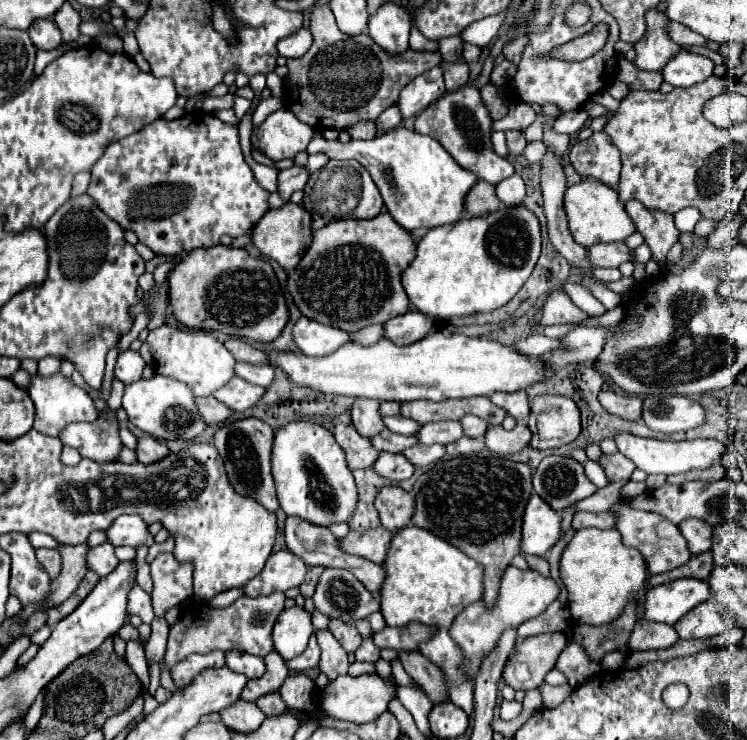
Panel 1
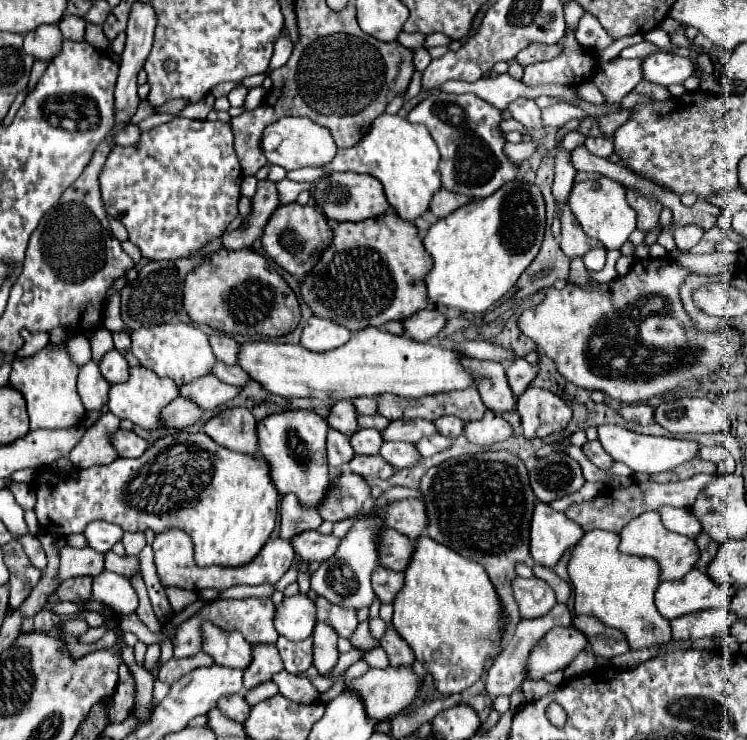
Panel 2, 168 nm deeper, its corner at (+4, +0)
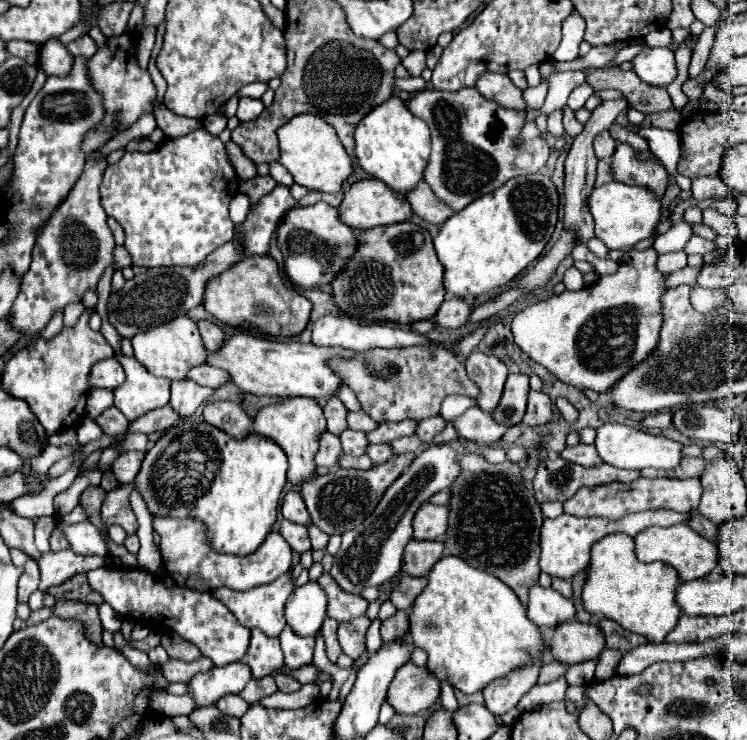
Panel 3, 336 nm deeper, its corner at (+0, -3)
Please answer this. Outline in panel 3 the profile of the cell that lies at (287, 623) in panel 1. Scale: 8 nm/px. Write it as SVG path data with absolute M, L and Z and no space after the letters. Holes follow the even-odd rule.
M316 581L296 587L286 601L286 621L300 635L316 635L326 617L326 593Z

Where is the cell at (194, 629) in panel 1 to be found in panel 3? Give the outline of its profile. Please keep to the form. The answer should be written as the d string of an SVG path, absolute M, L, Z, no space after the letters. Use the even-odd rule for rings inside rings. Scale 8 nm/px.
M284 573L280 575L276 581L268 583L268 585L258 585L254 589L248 589L248 591L232 591L232 589L216 589L214 595L236 615L236 619L252 629L252 627L258 627L262 629L266 635L270 637L278 637L280 635L280 629L284 629L286 625L286 619L284 619L284 603L286 599L290 597L290 593L294 591L294 579L292 579L292 573Z

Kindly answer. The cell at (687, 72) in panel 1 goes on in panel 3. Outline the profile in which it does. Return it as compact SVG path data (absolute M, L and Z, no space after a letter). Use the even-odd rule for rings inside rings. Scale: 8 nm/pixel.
M646 47L632 59L632 69L648 85L668 87L676 77L674 53L670 49Z

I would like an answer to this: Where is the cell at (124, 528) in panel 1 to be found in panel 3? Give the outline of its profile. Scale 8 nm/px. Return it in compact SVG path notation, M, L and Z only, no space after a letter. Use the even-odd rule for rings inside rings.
M54 515L54 523L64 533L66 541L70 543L70 549L74 553L80 553L80 555L106 555L108 553L102 531L96 529L90 521L68 525L68 523L60 521L58 515Z

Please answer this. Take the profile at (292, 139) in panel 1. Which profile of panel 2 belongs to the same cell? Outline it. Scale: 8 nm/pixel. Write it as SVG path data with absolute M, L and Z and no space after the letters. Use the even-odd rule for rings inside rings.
M280 118L265 128L261 140L261 148L270 164L278 164L286 170L296 170L304 166L322 166L330 162L336 154L336 144L330 132L322 126L316 126L308 118Z

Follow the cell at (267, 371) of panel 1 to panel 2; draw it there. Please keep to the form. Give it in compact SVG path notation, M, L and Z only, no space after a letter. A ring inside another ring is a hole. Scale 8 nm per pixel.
M216 362L216 366L212 368L212 374L228 384L234 384L234 386L246 386L252 380L250 374L246 370L242 370L238 364L228 366L224 362Z

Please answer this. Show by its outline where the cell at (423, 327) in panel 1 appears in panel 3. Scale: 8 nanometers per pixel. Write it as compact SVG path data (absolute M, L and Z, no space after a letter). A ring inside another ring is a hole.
M446 297L446 301L440 305L434 321L442 329L456 329L462 327L468 321L468 315L472 313L472 305L462 297Z

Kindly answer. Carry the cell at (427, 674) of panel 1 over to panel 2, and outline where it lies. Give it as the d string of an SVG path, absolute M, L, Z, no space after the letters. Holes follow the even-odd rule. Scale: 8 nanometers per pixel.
M388 628L388 632L384 634L384 640L380 640L380 646L386 650L390 658L390 666L412 666L416 660L412 654L412 648L392 628Z

